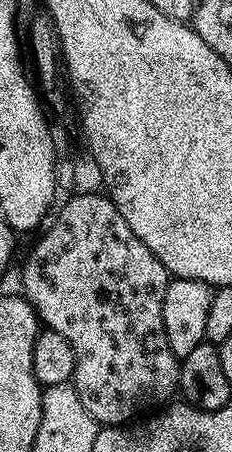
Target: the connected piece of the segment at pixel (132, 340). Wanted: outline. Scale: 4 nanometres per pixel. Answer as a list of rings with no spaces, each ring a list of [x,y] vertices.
[[[80,192],[67,196],[65,198],[67,201],[62,205],[62,210],[58,214],[56,214],[57,212],[53,214],[53,217],[55,216],[54,222],[52,222],[52,217],[49,224],[41,230],[41,233],[43,232],[42,238],[35,243],[34,250],[27,255],[26,262],[22,265],[22,289],[20,289],[20,293],[38,313],[38,320],[45,328],[60,331],[60,335],[64,335],[64,339],[68,339],[68,343],[72,343],[72,351],[76,355],[72,386],[78,393],[79,401],[84,405],[84,409],[95,418],[99,426],[126,425],[139,416],[137,413],[141,409],[151,408],[150,410],[153,410],[155,407],[169,402],[173,398],[170,396],[176,393],[178,389],[180,358],[172,351],[172,347],[168,347],[168,335],[164,335],[164,291],[170,286],[172,278],[166,272],[164,263],[160,263],[160,259],[156,259],[156,255],[152,255],[152,251],[148,251],[148,247],[144,247],[144,243],[140,243],[140,239],[136,239],[136,235],[132,235],[132,227],[128,227],[124,215],[120,215],[120,211],[109,196],[103,195],[101,192],[99,192],[100,194]]]

